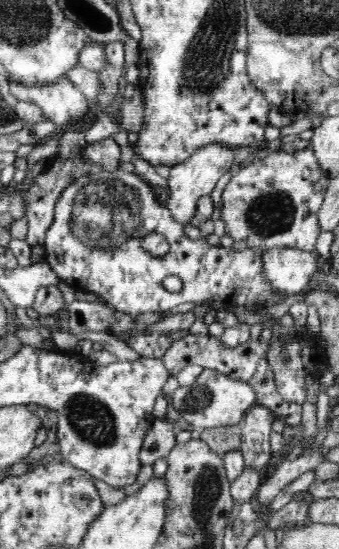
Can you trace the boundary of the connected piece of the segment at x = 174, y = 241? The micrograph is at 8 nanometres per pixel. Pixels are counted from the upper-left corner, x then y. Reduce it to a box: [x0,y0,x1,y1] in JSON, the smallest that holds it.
[43,164,282,316]

